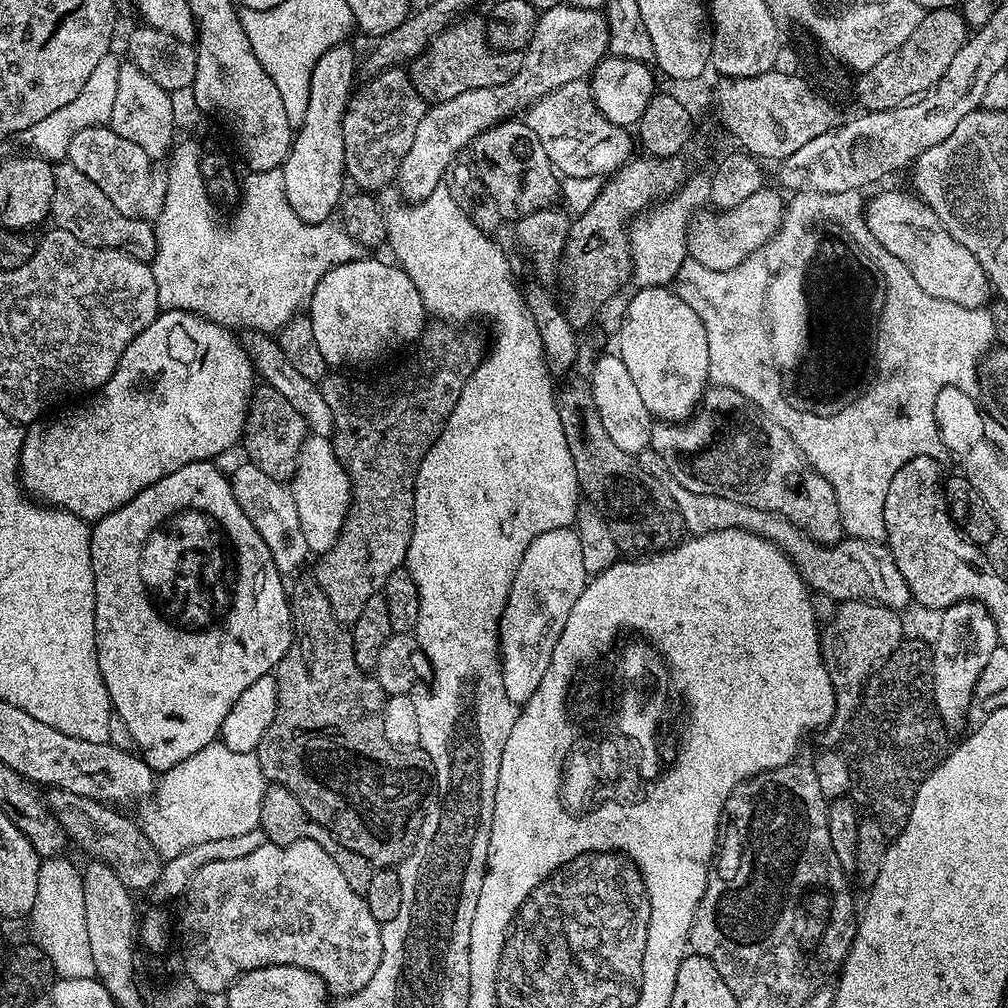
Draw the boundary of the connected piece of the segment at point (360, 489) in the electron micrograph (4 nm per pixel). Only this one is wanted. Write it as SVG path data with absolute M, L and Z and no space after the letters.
M451 322L429 323L425 327L424 333L420 335L420 339L416 341L414 347L409 351L413 352L409 354L408 361L401 368L394 369L389 376L382 377L381 380L347 380L344 374L328 374L325 375L323 380L319 381L322 398L326 398L326 406L330 406L330 414L334 414L334 432L330 439L336 451L338 462L346 470L346 474L352 483L352 506L348 510L348 517L344 520L340 537L329 552L323 553L317 559L320 561L316 564L316 572L314 571L314 578L318 582L318 586L322 586L326 598L330 598L330 610L334 610L334 618L338 618L340 624L351 626L354 622L358 622L358 614L362 614L362 609L366 607L366 601L383 589L386 578L390 578L390 574L394 574L394 570L405 567L413 530L413 500L417 471L420 468L422 458L426 458L430 446L434 446L434 442L442 434L450 414L454 414L454 406L458 406L458 398L462 394L470 374L474 374L474 370L486 355L486 344L484 348L484 340L478 333L468 332L463 336L460 332L463 331Z

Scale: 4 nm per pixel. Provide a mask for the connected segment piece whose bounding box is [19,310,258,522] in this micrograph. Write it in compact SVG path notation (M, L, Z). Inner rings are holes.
M161 311L156 320L150 322L150 326L146 326L146 330L142 330L142 334L138 334L138 338L134 338L134 342L130 342L130 346L126 346L114 374L110 374L108 381L99 388L95 395L83 402L76 402L68 406L73 406L73 408L65 407L63 409L65 412L61 416L48 414L27 425L20 451L20 486L31 499L45 506L61 508L89 522L98 521L106 514L126 506L126 502L130 502L142 490L146 490L146 486L166 478L166 474L174 474L174 470L182 470L182 466L190 466L190 462L215 461L220 452L241 443L244 424L248 421L248 405L254 395L254 385L257 380L252 359L248 357L248 352L235 331L225 328L223 324L204 320L193 312Z

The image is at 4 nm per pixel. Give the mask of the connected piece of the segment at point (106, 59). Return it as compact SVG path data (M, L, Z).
M110 51L94 66L94 74L86 78L86 86L82 86L82 94L74 98L74 102L66 102L66 106L54 110L50 118L42 118L42 122L34 122L22 133L22 140L32 144L31 151L35 155L44 157L49 162L64 162L68 159L70 141L78 130L86 130L90 126L107 125L114 110L114 97L118 94L118 70L122 63L121 57L116 57L115 51Z

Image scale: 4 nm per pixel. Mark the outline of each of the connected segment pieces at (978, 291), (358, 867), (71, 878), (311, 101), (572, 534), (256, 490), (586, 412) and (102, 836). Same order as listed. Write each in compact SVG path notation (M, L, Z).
M880 192L867 201L864 220L873 241L906 262L910 274L914 274L914 282L918 282L926 294L967 308L985 307L994 289L978 258L940 225L934 210L927 208L919 196L908 192Z
M269 783L267 785L262 798L259 827L264 832L265 841L269 844L290 844L299 840L318 843L326 850L326 853L330 854L334 862L338 862L338 870L342 870L342 875L346 878L350 890L361 894L370 890L373 864L366 858L362 858L362 854L354 854L354 850L346 850L346 846L342 846L342 842L332 837L321 824L314 822L314 818L310 818L310 814L302 810L302 802L298 802L298 798L294 798L294 794L290 794L290 790L286 790L280 784Z
M48 858L38 870L38 898L34 898L32 913L26 917L26 924L32 931L31 943L44 951L50 958L53 973L61 980L70 978L93 978L94 958L90 955L90 938L86 938L86 898L84 897L84 877L79 867L68 861L68 858Z
M348 46L331 48L322 54L322 58L318 58L314 66L304 121L300 128L295 129L292 148L282 165L286 198L294 214L298 214L298 218L307 224L333 219L334 213L341 207L346 192L342 122L353 91L351 50Z
M575 527L546 530L526 546L500 619L502 682L517 706L538 690L542 674L546 674L550 658L554 658L554 646L558 646L558 638L566 630L566 618L570 618L570 610L574 610L574 602L578 602L578 594L582 594L589 579L586 566L582 566L582 542L578 542Z
M250 463L239 468L230 476L234 498L238 498L238 506L254 522L254 530L262 534L262 542L266 542L270 550L270 558L274 558L274 566L282 574L296 574L301 571L304 559L310 556L306 546L306 534L302 534L302 521L298 518L298 506L294 506L292 489L287 483L270 478L257 464Z
M572 376L565 382L558 398L558 418L562 418L562 428L566 434L566 444L570 450L570 456L574 460L576 478L579 491L586 497L588 495L591 504L599 513L611 519L608 520L610 532L614 536L614 542L619 546L621 553L631 554L636 558L644 558L649 554L665 552L667 548L674 548L681 540L685 539L686 529L684 519L670 494L646 470L642 470L639 459L626 450L622 450L606 434L602 427L602 418L598 418L598 406L594 406L594 396L589 389L589 381L580 376Z
M49 788L46 792L48 809L58 818L62 824L62 830L66 830L69 841L77 844L84 852L89 852L89 857L100 860L122 878L122 882L133 893L147 893L158 882L160 871L164 868L164 860L161 859L158 850L143 832L141 825L123 816L119 807L103 804L94 798L82 798L82 794L73 794L70 790L61 788Z

